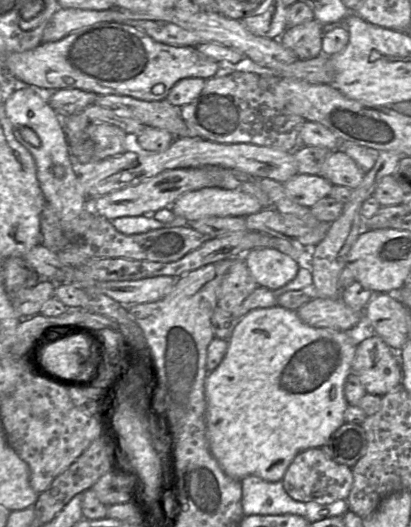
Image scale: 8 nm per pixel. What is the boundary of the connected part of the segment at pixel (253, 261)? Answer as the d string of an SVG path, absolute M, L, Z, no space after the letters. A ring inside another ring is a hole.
M273 248L252 249L243 258L257 286L272 291L293 280L300 268L296 260Z

